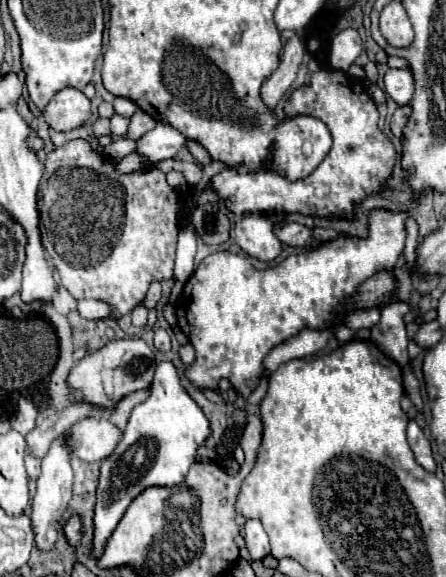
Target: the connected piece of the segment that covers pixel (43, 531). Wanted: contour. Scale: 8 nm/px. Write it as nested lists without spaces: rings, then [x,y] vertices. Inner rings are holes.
[[[66,435],[58,437],[48,455],[42,459],[42,473],[38,477],[38,489],[32,499],[32,531],[36,535],[34,545],[40,551],[50,551],[58,539],[60,527],[62,527],[62,515],[68,509],[68,501],[72,499],[72,467],[70,467],[70,449],[66,445]]]

